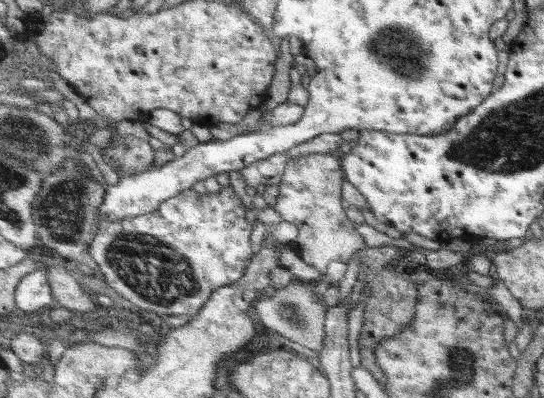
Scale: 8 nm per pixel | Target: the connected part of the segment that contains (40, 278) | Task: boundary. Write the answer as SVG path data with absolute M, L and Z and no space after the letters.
M45 266L26 276L17 289L17 304L24 312L37 313L57 303Z

